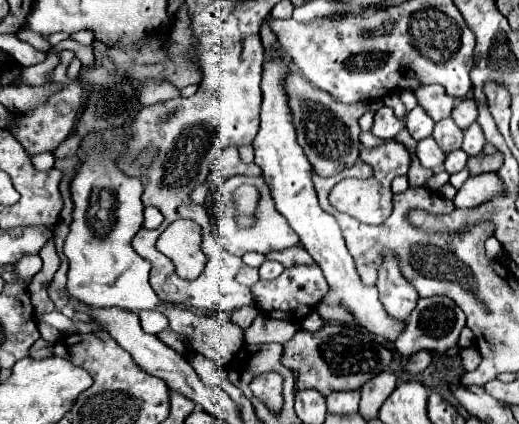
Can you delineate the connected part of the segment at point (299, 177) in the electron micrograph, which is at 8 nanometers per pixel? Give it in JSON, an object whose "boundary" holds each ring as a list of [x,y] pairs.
{"boundary":[[[275,44],[271,48],[277,52],[277,58],[269,58],[263,64],[263,78],[261,78],[261,88],[263,88],[263,104],[261,104],[261,126],[259,132],[253,140],[255,148],[255,164],[263,170],[263,178],[271,190],[275,208],[287,218],[289,226],[295,230],[299,236],[299,244],[311,254],[311,258],[321,266],[327,284],[329,284],[329,294],[325,296],[327,304],[343,304],[347,306],[353,316],[359,320],[361,326],[365,326],[369,332],[379,334],[387,340],[395,340],[401,330],[403,322],[391,320],[379,298],[375,286],[365,288],[355,272],[355,264],[351,254],[345,248],[345,240],[341,236],[339,224],[335,222],[333,216],[321,210],[317,204],[317,194],[311,182],[313,166],[307,162],[301,146],[297,144],[297,134],[291,122],[291,110],[287,106],[287,90],[285,90],[285,78],[287,78],[287,66],[291,64],[291,56],[285,54],[281,44]]]}

